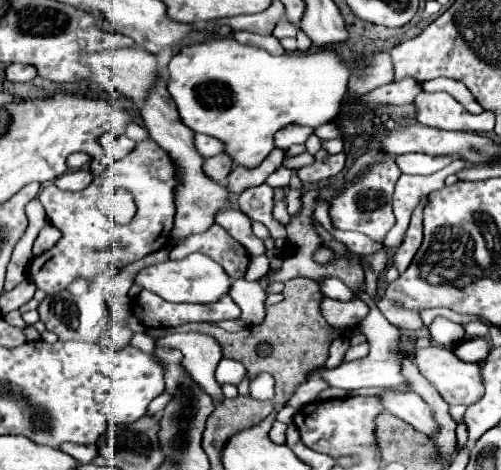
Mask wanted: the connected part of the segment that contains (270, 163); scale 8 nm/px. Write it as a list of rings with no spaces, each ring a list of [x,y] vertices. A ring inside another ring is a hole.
[[[273,149],[269,153],[269,157],[265,157],[265,161],[255,167],[255,169],[241,169],[241,167],[235,167],[229,177],[227,177],[227,191],[231,195],[239,195],[243,193],[245,189],[251,189],[251,187],[257,187],[261,183],[265,183],[265,179],[281,167],[281,161],[283,161],[283,151],[281,149]]]

